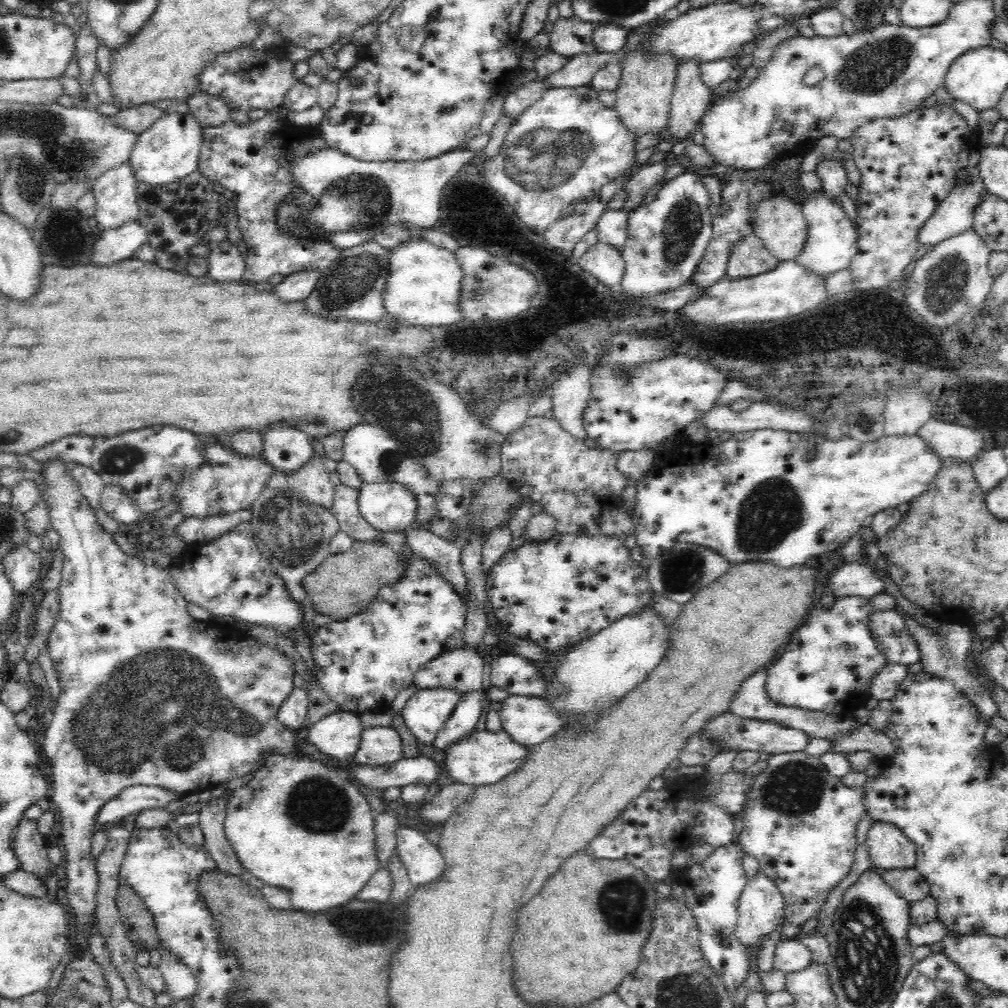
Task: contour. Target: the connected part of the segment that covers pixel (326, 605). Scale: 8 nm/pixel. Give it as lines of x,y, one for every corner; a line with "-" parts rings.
356,541
348,552
326,558
324,563
302,580
302,585
316,615
322,615
324,621
344,621
367,612
380,589
392,586
406,576
408,564
409,560
405,560
400,551
397,552
384,541

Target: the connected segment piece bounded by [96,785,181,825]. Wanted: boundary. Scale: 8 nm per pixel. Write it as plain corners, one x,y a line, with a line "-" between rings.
132,785
106,802
98,812
98,825
118,821
129,814
139,814
150,808
164,808
172,800
180,799
178,793
160,786

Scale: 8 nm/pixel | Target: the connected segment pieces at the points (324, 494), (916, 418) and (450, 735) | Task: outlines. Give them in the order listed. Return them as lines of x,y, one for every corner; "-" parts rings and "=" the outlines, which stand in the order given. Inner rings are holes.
315,453
314,458
296,474
292,474
292,477
284,477
283,474
272,470
266,480
266,487
296,490
312,505
331,512
335,500
335,486
330,483
330,472
324,467
325,460
325,457
=
918,388
886,391
884,436
916,436
931,417
932,402
=
472,691
464,693
460,704
456,704
456,710
438,731
436,738
431,742
432,748
438,752
446,751
450,744
456,744
458,740
466,738
472,731
476,731
476,724
482,716
484,705
484,692

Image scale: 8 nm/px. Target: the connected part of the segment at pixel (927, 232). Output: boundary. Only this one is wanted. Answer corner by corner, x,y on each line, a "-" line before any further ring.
974,166
974,168
967,167
967,175
957,181
957,185
952,188
948,196
936,206
934,214
928,218
928,222
926,222
924,228
920,230
920,244
934,246
972,227
974,210
976,210
976,206
982,202
982,198
984,198
986,192
986,183
984,183
982,171
978,169
978,166

